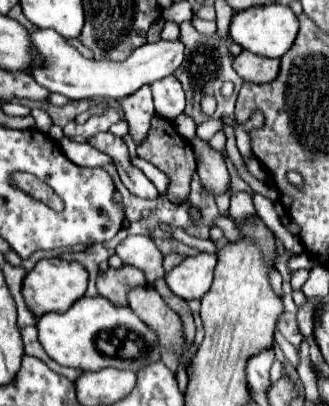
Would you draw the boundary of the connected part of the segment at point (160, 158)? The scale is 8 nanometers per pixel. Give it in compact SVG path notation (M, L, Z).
M154 114L146 140L142 144L138 144L138 156L148 160L150 164L154 164L156 168L160 168L170 178L170 184L168 184L168 190L166 190L166 198L172 204L188 204L190 180L192 180L192 174L196 172L196 158L194 158L194 150L190 148L190 142L184 140L176 132L176 126L172 122L168 122L166 118Z

